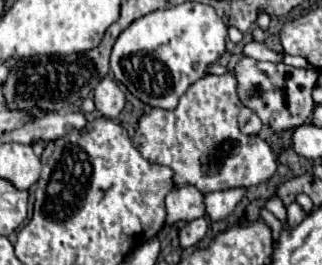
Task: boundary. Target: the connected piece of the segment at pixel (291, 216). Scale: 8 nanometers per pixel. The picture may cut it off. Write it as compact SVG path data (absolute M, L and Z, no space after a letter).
M293 202L293 204L287 206L287 226L289 226L289 228L297 226L303 218L305 218L305 212L301 210L301 206L299 206L297 202Z

